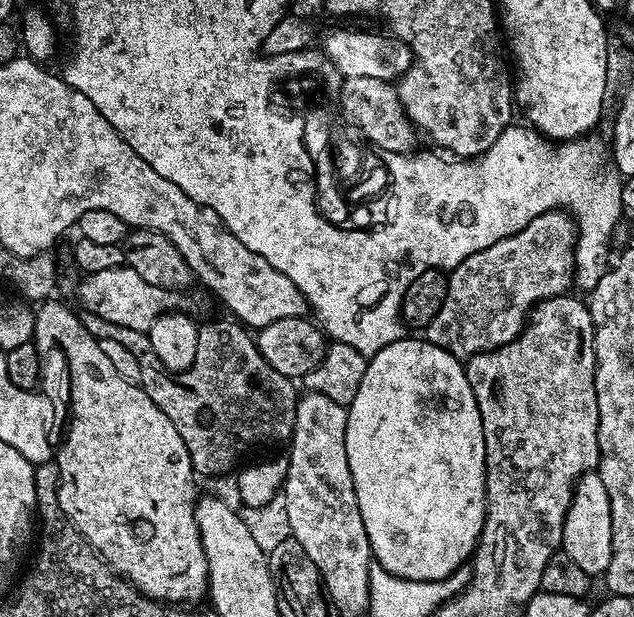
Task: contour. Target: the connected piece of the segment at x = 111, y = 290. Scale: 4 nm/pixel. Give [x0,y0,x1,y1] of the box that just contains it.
[79,267,170,333]

